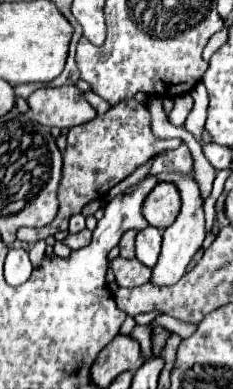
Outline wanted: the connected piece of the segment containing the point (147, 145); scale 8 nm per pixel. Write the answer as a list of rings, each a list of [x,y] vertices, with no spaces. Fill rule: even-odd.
[[[124,99],[110,107],[104,115],[98,115],[86,125],[72,127],[68,131],[68,147],[64,151],[64,167],[62,167],[62,183],[58,189],[60,211],[56,219],[42,229],[26,229],[18,231],[18,239],[26,243],[36,243],[54,235],[58,231],[68,229],[68,219],[82,211],[86,203],[94,199],[102,199],[114,185],[124,181],[130,173],[134,173],[140,165],[148,163],[154,155],[162,151],[170,151],[178,147],[180,139],[158,139],[150,129],[150,113],[148,107],[138,103],[136,99]]]

